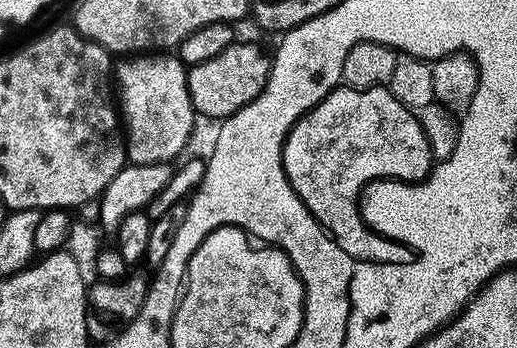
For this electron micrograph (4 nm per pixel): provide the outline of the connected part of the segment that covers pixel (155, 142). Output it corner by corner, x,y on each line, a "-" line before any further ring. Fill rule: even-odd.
130,54
119,59
116,64
116,88
122,91
120,96
120,112
124,117
124,139
126,141
126,159
132,164
164,164
173,161
173,156
178,156
186,148
186,143
190,140
190,135
194,132
194,120
196,120
195,101
192,99
192,84
186,81
187,65
183,64
174,54

